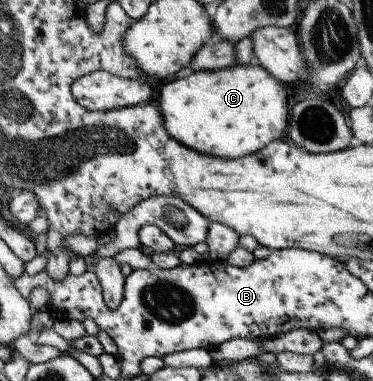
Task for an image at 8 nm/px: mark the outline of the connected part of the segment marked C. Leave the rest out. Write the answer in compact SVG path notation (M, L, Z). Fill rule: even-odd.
M235 64L218 70L191 72L160 87L158 110L175 141L216 158L240 158L270 141L285 138L287 93L263 66Z

